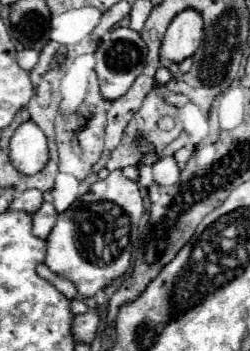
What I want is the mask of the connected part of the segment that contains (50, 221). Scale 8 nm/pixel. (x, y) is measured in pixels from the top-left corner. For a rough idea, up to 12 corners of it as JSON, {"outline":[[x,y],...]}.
{"outline":[[43,202],[33,218],[33,234],[47,240],[55,226],[53,204]]}

